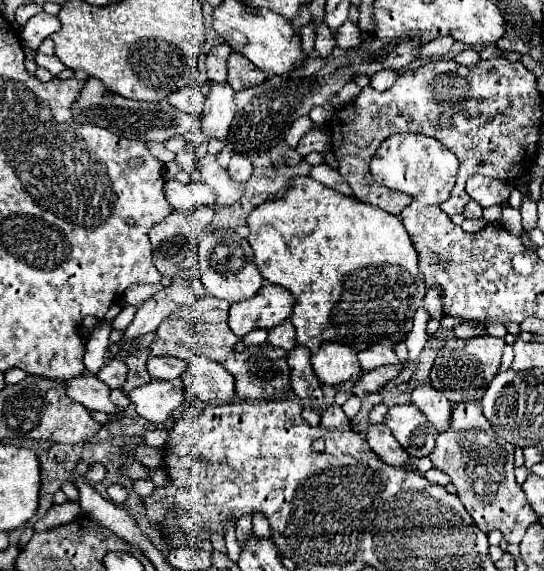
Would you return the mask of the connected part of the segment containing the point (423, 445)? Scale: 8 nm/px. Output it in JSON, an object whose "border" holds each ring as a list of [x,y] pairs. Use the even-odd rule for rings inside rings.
{"border":[[[412,403],[394,405],[388,409],[384,423],[412,459],[430,455],[438,431],[434,431],[434,427],[426,421],[424,413],[418,407],[414,407]]]}

